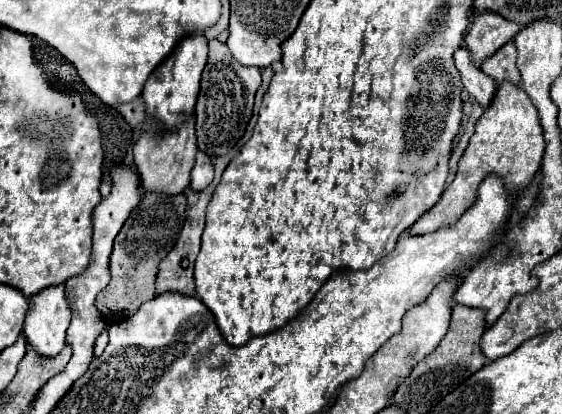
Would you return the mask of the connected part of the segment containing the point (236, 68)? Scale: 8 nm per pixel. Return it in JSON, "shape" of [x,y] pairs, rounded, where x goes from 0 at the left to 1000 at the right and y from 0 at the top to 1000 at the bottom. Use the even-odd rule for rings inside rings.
{"shape":[[[388,94],[370,99],[374,128],[370,128],[370,152],[359,176],[359,210],[349,249],[349,326],[352,326],[352,360],[367,370],[370,379],[391,379],[409,370],[420,345],[431,336],[438,302],[448,283],[448,258],[452,258],[452,229],[466,200],[463,191],[463,167],[459,162],[438,162],[427,157],[409,118],[391,104]]]}

